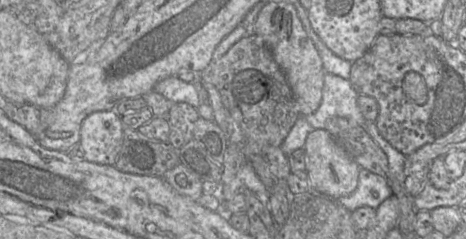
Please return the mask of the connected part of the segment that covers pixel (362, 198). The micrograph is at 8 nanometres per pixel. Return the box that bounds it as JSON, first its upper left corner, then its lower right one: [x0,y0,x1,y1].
[335,168,393,212]

